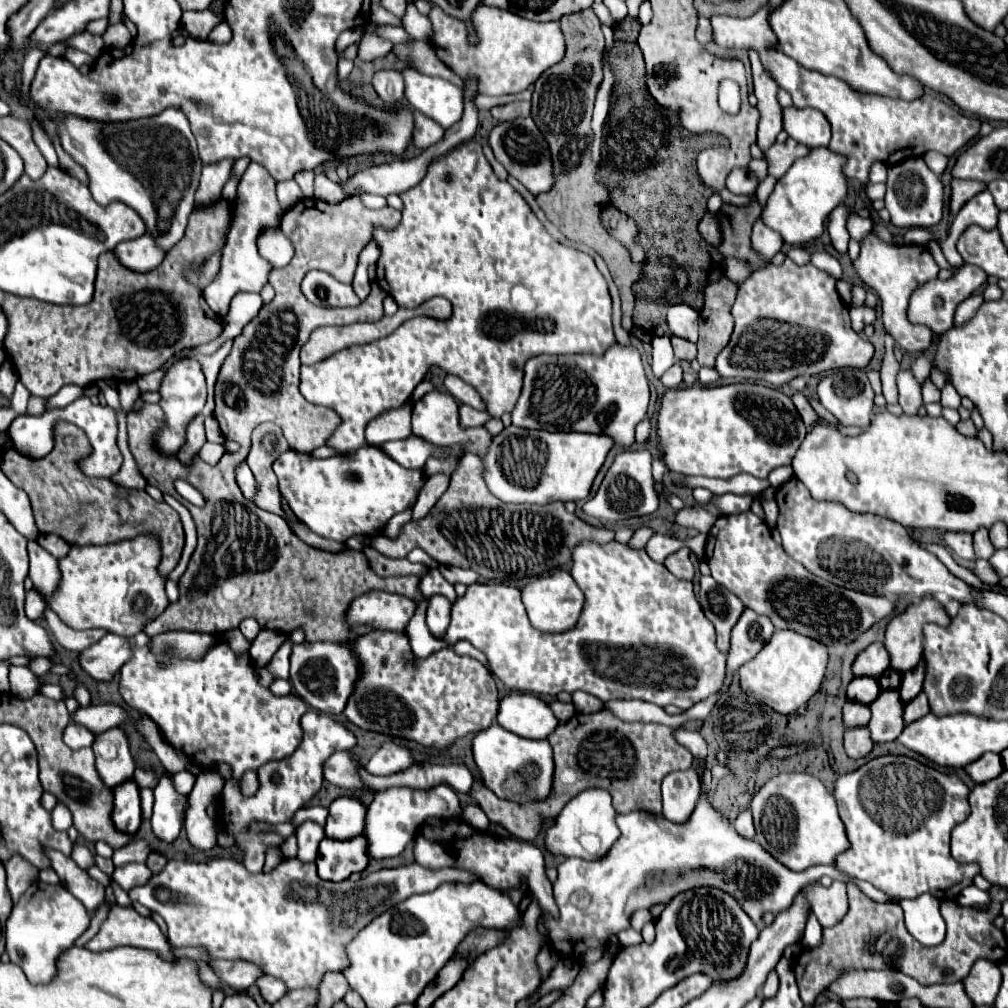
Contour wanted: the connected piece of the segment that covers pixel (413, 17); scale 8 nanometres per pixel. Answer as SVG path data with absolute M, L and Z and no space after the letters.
M409 2L405 16L401 19L402 27L415 40L430 41L433 37L433 29L427 16L421 15L414 5Z

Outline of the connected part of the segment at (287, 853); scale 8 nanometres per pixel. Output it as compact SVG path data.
M296 835L286 838L280 848L284 858L295 857L298 851Z

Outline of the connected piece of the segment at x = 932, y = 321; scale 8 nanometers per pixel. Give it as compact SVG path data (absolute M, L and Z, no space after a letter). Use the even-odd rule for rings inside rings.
M965 264L963 270L955 272L951 280L931 280L927 284L923 284L921 288L917 288L911 298L909 298L909 308L907 308L907 320L911 324L921 324L927 326L933 334L943 334L947 330L953 328L953 316L957 306L969 298L975 290L979 290L983 284L987 282L987 274L971 264Z

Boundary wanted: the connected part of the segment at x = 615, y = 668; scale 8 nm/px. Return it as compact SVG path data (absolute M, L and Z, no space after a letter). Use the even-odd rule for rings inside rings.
M583 540L573 550L571 576L585 592L585 610L579 622L561 634L539 632L531 626L519 588L507 581L489 580L467 586L465 596L459 596L451 608L451 624L439 638L453 646L459 640L469 640L475 648L487 654L491 672L509 690L549 694L555 696L561 690L589 692L603 702L609 700L645 700L657 706L675 704L689 710L699 700L715 694L725 678L725 656L715 646L715 628L705 618L691 580L675 578L663 564L649 558L645 550L635 550L627 544L607 542L597 544ZM593 662L601 662L601 674Z

